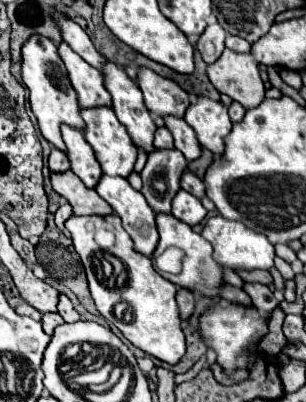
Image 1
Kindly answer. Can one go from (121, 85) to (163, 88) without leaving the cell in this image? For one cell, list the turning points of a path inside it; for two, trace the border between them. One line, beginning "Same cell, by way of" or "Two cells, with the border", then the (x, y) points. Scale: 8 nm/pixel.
Two cells, with the border (136, 81), (139, 84), (139, 87), (141, 88), (145, 105), (147, 106), (147, 109), (149, 109), (149, 111), (153, 114), (153, 116)

